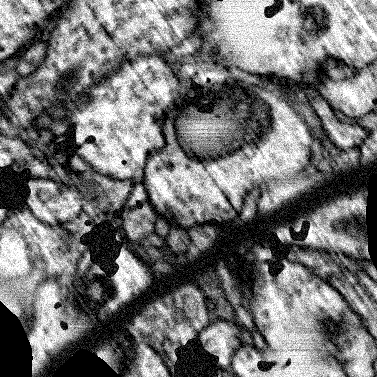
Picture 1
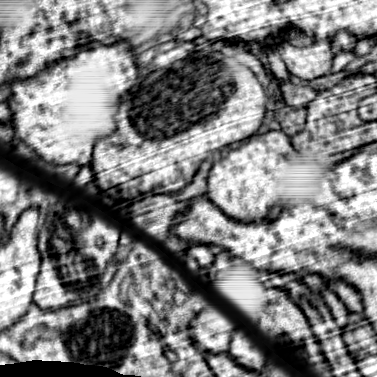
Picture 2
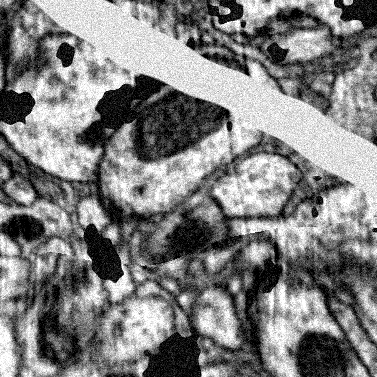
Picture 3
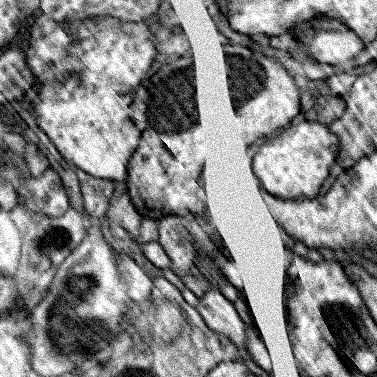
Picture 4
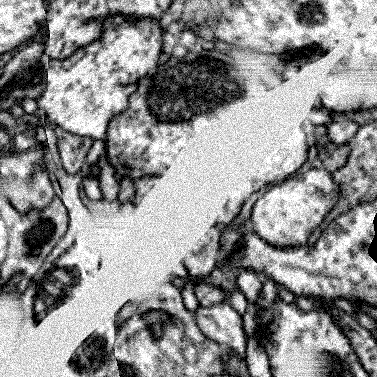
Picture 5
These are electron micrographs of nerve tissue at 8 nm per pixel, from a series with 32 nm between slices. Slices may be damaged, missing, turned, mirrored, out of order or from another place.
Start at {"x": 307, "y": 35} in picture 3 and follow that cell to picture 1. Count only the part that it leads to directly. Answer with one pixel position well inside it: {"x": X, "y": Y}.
{"x": 353, "y": 99}

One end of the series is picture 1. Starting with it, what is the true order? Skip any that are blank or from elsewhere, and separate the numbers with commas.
1, 2, 5, 4, 3

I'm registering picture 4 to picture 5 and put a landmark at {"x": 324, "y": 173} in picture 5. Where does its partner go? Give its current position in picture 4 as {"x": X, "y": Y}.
{"x": 319, "y": 126}

